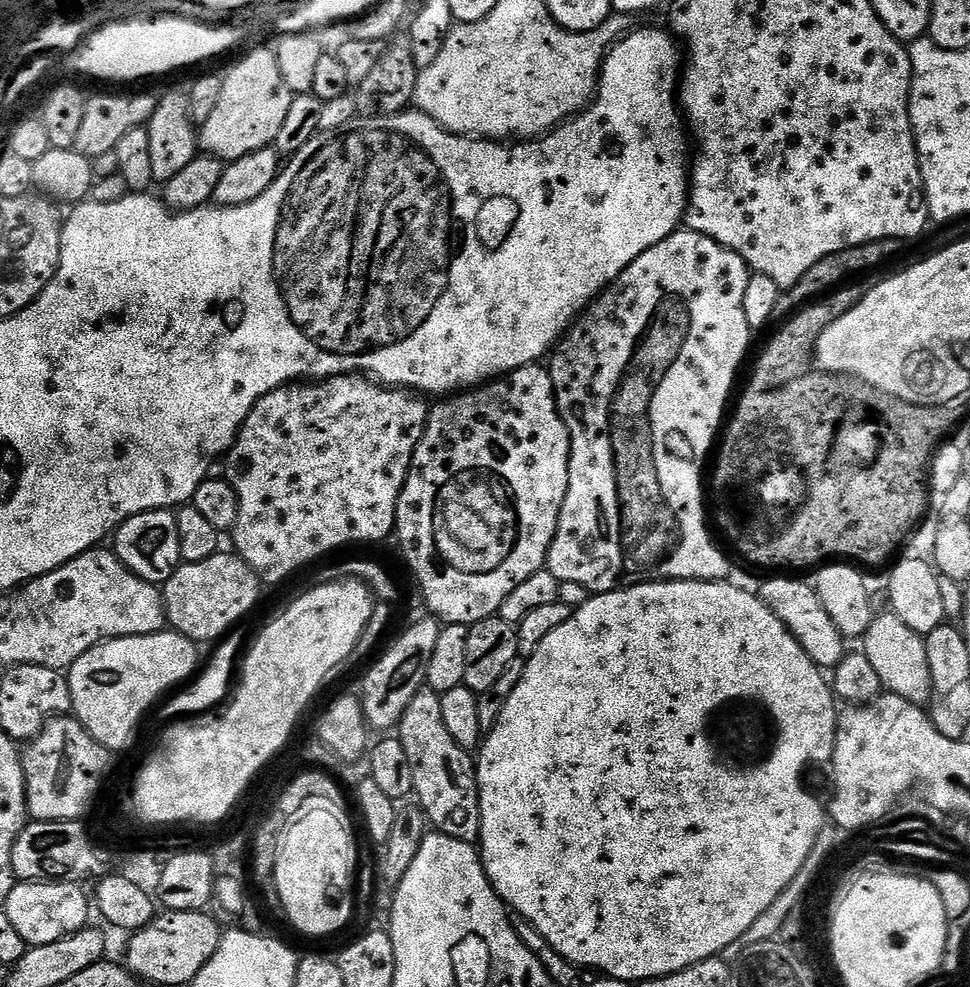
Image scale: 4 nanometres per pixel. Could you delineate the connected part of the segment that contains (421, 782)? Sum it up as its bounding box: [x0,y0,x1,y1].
[398,686,480,844]

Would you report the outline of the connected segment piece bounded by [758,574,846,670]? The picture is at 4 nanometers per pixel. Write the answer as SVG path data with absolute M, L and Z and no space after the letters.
M776 574L773 580L765 582L758 588L758 595L764 605L778 616L781 622L798 638L802 650L810 654L810 658L822 670L835 670L838 662L842 662L846 651L846 637L840 633L838 626L826 614L826 608L818 598L815 587L811 583L803 584L800 580L787 580L787 575Z

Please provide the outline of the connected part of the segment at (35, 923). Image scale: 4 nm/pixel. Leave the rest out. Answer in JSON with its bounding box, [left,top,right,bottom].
[2,882,90,946]

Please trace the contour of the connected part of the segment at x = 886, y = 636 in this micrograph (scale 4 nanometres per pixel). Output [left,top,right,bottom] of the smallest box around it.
[862,611,933,705]

